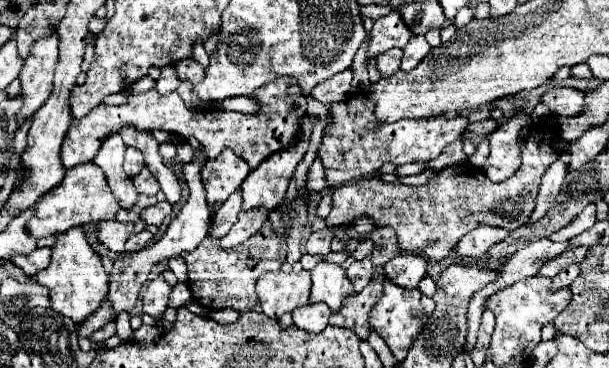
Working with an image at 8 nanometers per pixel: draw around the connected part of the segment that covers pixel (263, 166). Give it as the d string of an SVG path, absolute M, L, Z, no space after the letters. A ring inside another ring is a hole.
M306 113L306 117L300 117L300 131L298 131L296 141L292 145L288 145L288 149L284 149L280 153L272 153L272 157L268 157L268 161L262 161L256 169L252 169L248 173L248 177L244 179L244 185L242 185L242 193L244 193L242 209L266 207L268 211L272 211L272 209L276 209L284 201L284 195L286 195L288 183L290 183L290 179L294 175L294 169L302 161L304 153L308 151L310 133L312 133L312 127L316 125L316 121L318 121L318 117L308 115L308 113Z

